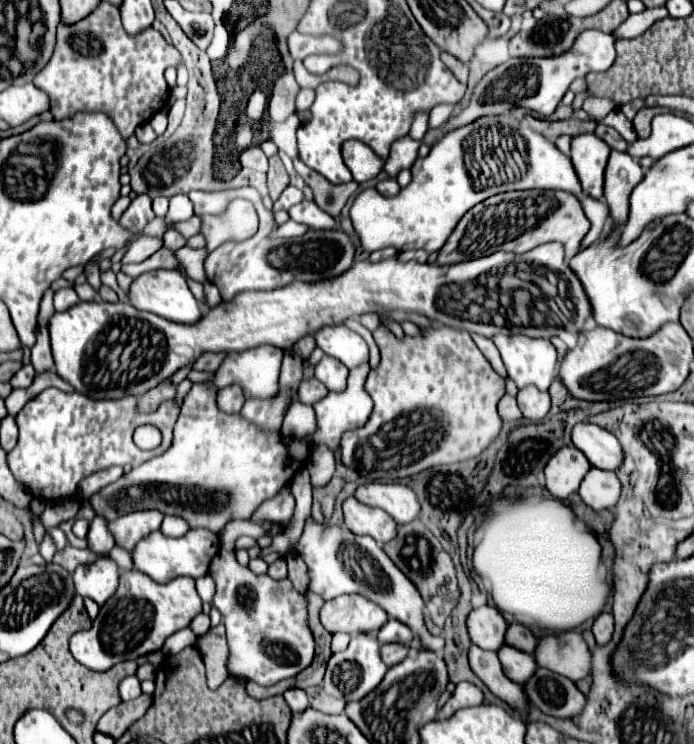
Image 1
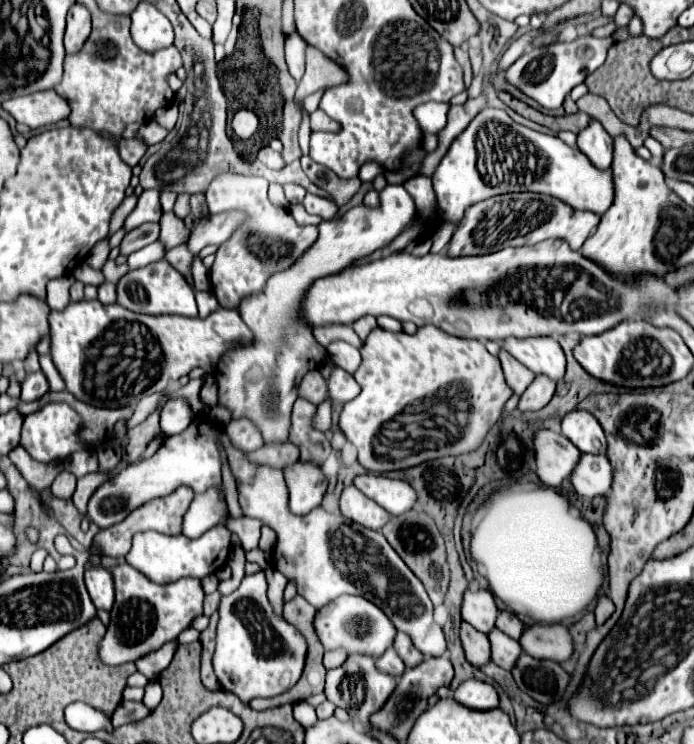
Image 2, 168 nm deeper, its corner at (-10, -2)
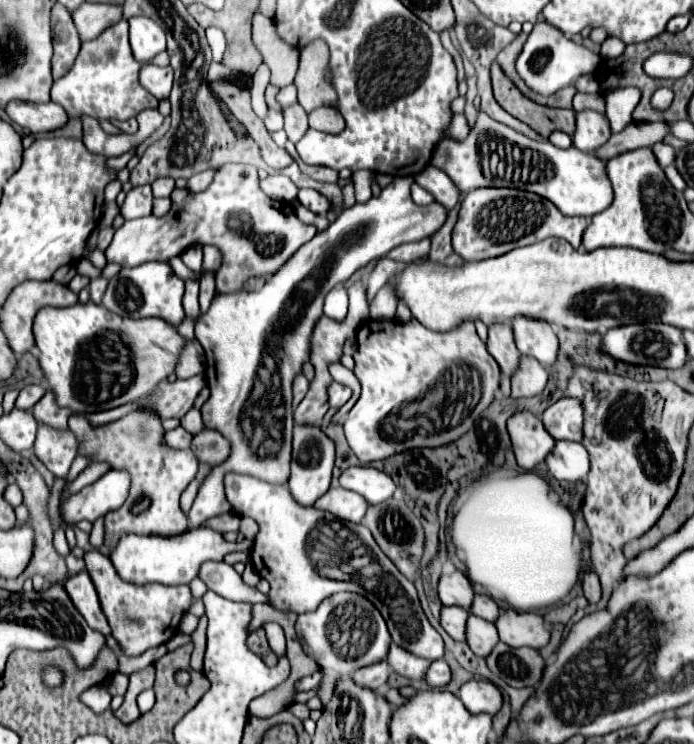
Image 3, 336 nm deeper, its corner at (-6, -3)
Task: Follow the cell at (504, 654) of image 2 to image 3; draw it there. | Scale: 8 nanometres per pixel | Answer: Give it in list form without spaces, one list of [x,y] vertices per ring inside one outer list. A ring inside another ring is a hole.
[[[474,614],[468,616],[468,640],[466,640],[466,644],[470,646],[470,650],[476,656],[486,658],[498,642],[500,642],[500,636],[498,636],[494,624],[488,624],[486,620],[480,620]]]

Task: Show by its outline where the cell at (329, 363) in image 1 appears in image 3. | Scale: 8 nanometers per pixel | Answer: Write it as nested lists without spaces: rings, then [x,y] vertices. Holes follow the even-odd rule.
[[[332,382],[330,386],[328,386],[328,402],[330,402],[330,406],[332,408],[340,408],[340,406],[344,406],[348,400],[350,400],[350,396],[352,396],[352,390],[348,388],[348,386],[342,386],[342,384],[338,384],[338,382]]]

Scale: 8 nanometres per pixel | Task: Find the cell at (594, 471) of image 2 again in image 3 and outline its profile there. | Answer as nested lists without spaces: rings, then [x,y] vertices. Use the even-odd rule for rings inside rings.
[[[558,440],[556,452],[552,452],[546,466],[556,480],[578,484],[578,482],[584,482],[588,476],[590,456],[582,444]]]

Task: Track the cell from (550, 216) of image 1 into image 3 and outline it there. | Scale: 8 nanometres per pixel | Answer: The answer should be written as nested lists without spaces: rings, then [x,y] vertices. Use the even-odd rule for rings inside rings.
[[[478,188],[468,192],[462,200],[458,222],[452,232],[452,248],[464,260],[484,260],[500,256],[502,252],[540,242],[548,236],[564,238],[572,244],[572,248],[580,248],[586,226],[586,218],[564,216],[550,200],[538,194],[512,188]]]

